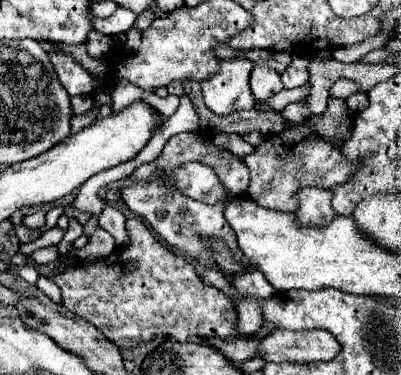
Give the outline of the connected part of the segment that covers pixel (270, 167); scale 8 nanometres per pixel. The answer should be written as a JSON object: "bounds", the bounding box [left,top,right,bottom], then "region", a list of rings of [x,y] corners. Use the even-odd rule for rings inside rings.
{"bounds":[244,101,354,211],"region":[[[304,101],[290,103],[282,109],[282,117],[288,121],[288,129],[282,135],[274,135],[266,139],[252,155],[244,157],[244,163],[250,169],[250,187],[248,195],[264,205],[272,207],[276,211],[296,211],[296,191],[304,187],[324,187],[330,189],[338,183],[344,183],[352,171],[354,165],[346,163],[344,155],[334,149],[330,143],[326,143],[322,137],[312,133],[304,123],[310,117],[310,111],[306,109]]]}

